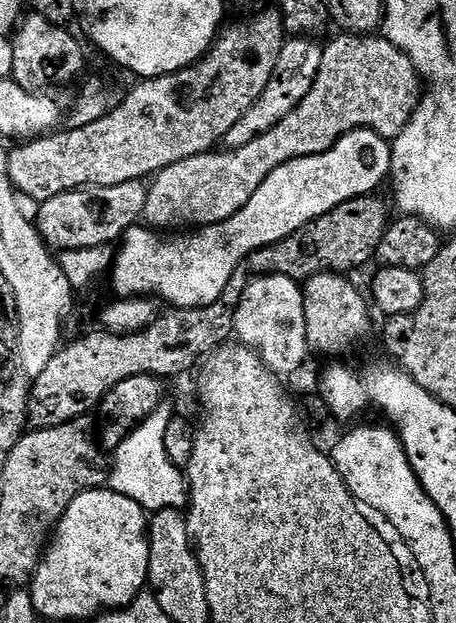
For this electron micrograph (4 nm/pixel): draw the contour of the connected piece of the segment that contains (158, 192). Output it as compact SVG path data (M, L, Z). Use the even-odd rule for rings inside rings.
M339 33L339 36L331 44L326 44L323 47L321 69L317 69L317 81L313 81L313 89L309 89L309 97L305 97L305 101L301 101L301 105L297 105L297 109L293 109L293 113L289 113L289 117L285 117L285 121L281 121L276 127L269 129L269 133L257 137L257 141L249 141L249 145L243 145L234 149L216 149L205 155L189 157L185 161L177 161L173 165L169 165L164 171L160 171L158 175L154 176L150 180L147 188L147 200L145 201L145 209L143 210L143 219L145 220L146 226L152 229L158 229L163 233L175 233L180 229L198 229L225 221L229 217L237 214L241 209L245 209L245 205L249 205L249 197L253 197L253 193L257 193L257 189L261 189L261 185L267 180L269 173L273 173L273 169L277 169L277 165L285 165L294 159L325 153L338 139L362 127L368 127L370 131L376 131L382 139L388 141L395 140L403 132L405 125L409 125L409 121L413 117L413 113L418 109L419 101L423 98L424 94L425 84L419 78L418 73L416 73L413 61L409 61L409 57L405 57L405 53L401 53L401 49L397 49L397 45L390 43L382 34Z

